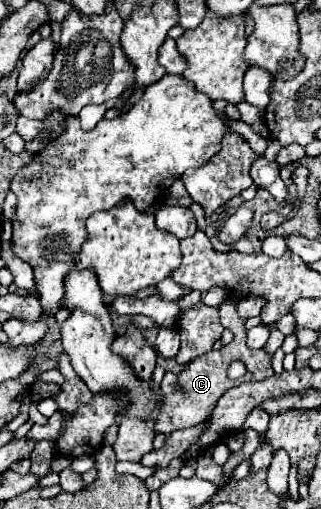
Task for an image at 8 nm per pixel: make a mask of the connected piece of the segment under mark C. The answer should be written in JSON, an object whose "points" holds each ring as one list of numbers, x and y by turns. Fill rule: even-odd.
{"points":[[220,304,220,320,222,326,230,328,230,332,234,334,234,340,228,346,222,346,216,352,206,352,206,356,198,356,198,360,194,360,194,364,186,364,186,368,180,368,178,372,178,386,174,390,172,396,164,398,164,408,156,418,156,426,154,432,166,434,170,436,174,430,182,430,182,428,190,428,196,424,202,424,210,412,214,410,214,404,218,402,218,398,228,390,234,388,242,382,250,382,250,380,266,380,270,378,272,372,272,364,270,364,270,356,264,350,250,350,246,346,246,330,244,330,244,320,236,314,236,306,234,304],[240,360,246,366,246,374,242,378,230,380,228,378,228,366]]}

